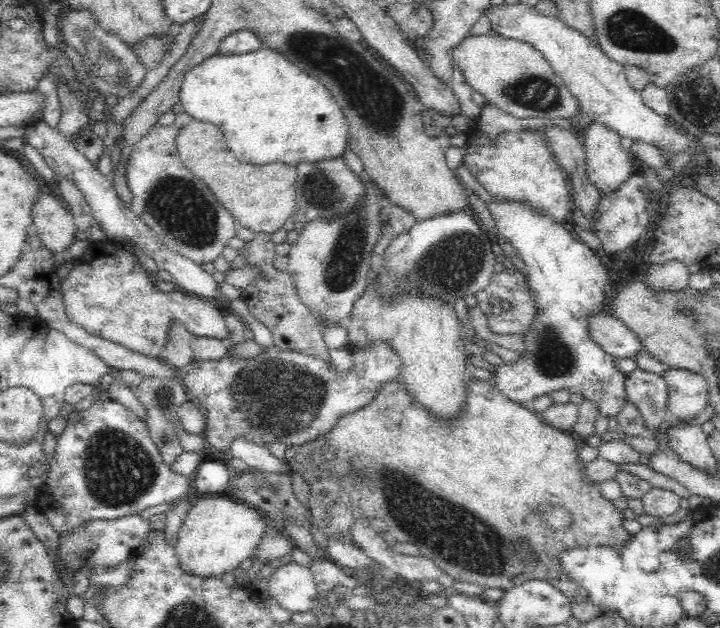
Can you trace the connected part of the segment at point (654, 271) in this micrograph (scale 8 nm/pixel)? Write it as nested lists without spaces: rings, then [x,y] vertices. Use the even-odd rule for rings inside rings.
[[[668,260],[664,264],[654,264],[648,268],[645,280],[654,291],[678,291],[688,287],[690,280],[688,264],[679,260]]]

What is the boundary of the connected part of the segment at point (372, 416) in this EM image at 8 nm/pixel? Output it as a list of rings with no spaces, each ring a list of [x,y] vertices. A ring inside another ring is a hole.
[[[396,378],[395,380],[388,380],[386,384],[382,384],[382,386],[378,388],[378,394],[376,394],[368,404],[360,406],[358,410],[352,410],[352,412],[342,414],[342,416],[338,418],[338,422],[336,422],[334,428],[328,430],[328,434],[318,436],[318,438],[306,442],[306,444],[290,444],[290,446],[287,446],[285,460],[289,464],[290,470],[295,472],[296,476],[301,474],[304,481],[310,485],[311,492],[308,492],[310,494],[310,507],[316,525],[318,525],[318,528],[327,538],[339,537],[350,543],[352,536],[350,535],[349,527],[357,519],[366,517],[370,526],[374,528],[374,531],[378,532],[378,535],[380,535],[386,543],[390,544],[390,547],[398,543],[415,544],[418,549],[420,549],[419,556],[430,558],[439,570],[449,574],[456,582],[472,582],[484,588],[504,588],[506,591],[510,591],[512,587],[516,587],[528,580],[540,579],[546,580],[546,582],[550,582],[552,586],[559,588],[570,599],[571,603],[586,601],[588,593],[586,593],[584,589],[579,588],[578,584],[574,583],[566,573],[563,573],[563,569],[559,564],[560,554],[563,554],[570,548],[588,547],[591,545],[598,547],[620,547],[621,545],[627,544],[631,535],[622,527],[622,522],[625,520],[622,512],[614,506],[612,501],[610,502],[610,500],[606,500],[606,498],[602,496],[599,486],[582,480],[580,468],[584,462],[578,461],[578,457],[576,457],[576,448],[582,442],[575,435],[546,424],[541,419],[540,414],[534,412],[529,405],[521,405],[518,402],[506,398],[506,395],[502,394],[492,382],[484,379],[473,378],[466,382],[466,402],[464,403],[466,403],[466,406],[464,406],[464,410],[462,410],[462,414],[460,414],[460,418],[458,418],[456,422],[442,420],[442,418],[438,418],[433,412],[430,412],[423,404],[417,402]],[[335,458],[344,459],[344,461],[353,463],[355,469],[365,468],[365,472],[367,472],[367,476],[370,478],[370,484],[368,484],[366,492],[364,492],[361,486],[354,484],[352,479],[348,477],[348,474],[344,474],[344,476],[331,474],[328,464]],[[541,504],[560,505],[560,507],[568,510],[568,512],[572,514],[574,524],[561,532],[552,532],[548,526],[540,524],[540,522],[532,516],[532,508],[536,508],[536,506],[540,507]]]

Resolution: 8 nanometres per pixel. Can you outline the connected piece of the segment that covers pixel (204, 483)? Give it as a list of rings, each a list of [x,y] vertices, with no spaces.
[[[208,457],[196,469],[194,476],[196,494],[198,496],[215,492],[225,494],[234,475],[229,464]]]

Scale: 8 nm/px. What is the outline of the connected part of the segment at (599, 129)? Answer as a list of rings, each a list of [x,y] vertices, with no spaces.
[[[591,121],[584,127],[587,175],[604,195],[616,190],[634,170],[633,155],[621,144],[622,137],[603,122]]]

